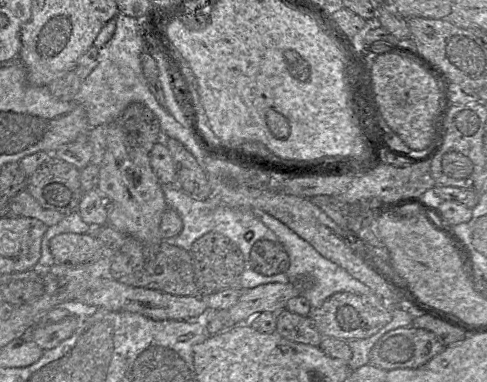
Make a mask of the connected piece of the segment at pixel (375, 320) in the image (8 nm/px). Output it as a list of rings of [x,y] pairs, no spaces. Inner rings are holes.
[[[337,292],[327,298],[321,307],[312,309],[310,317],[323,337],[350,341],[365,339],[377,333],[391,321],[392,310],[385,300],[374,293]]]

